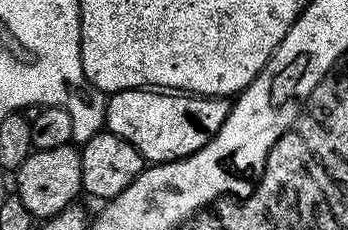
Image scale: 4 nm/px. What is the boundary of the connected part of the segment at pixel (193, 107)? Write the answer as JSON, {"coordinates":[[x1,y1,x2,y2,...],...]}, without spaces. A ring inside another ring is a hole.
{"coordinates":[[137,87,113,92,106,100,105,130,124,137,151,164,171,163,208,145,212,134,210,103,205,95]]}

